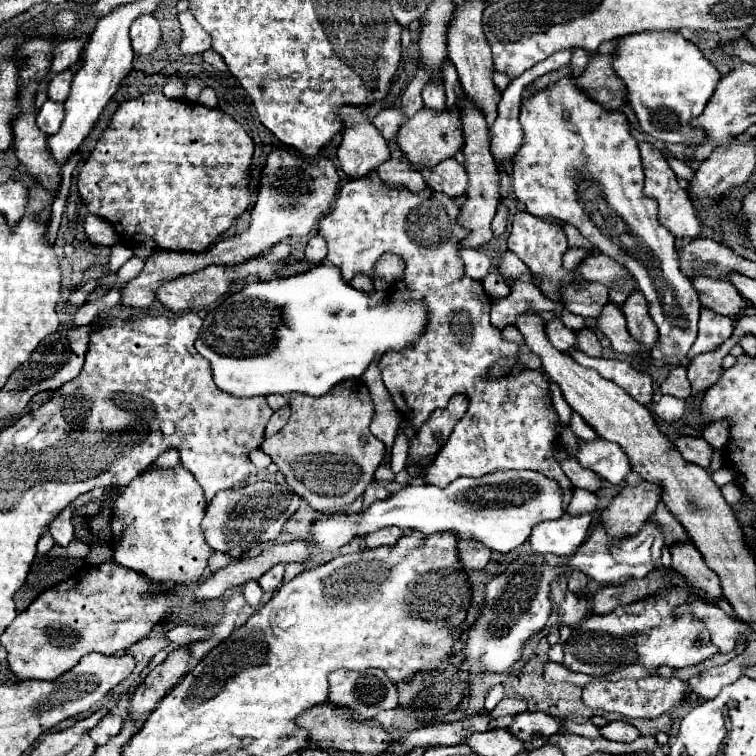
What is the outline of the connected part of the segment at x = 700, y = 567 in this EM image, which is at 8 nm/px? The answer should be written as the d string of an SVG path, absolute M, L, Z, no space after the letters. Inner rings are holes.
M692 542L672 546L672 566L682 574L694 590L700 590L708 604L718 604L722 598L722 588L716 574L706 566L700 552Z

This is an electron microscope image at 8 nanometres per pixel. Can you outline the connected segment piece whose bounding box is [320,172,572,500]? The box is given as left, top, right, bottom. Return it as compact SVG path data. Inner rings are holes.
M372 172L364 178L346 182L332 210L322 218L320 234L328 242L326 262L338 266L342 270L344 280L350 282L360 272L372 274L372 266L376 264L378 254L382 252L398 254L406 262L404 278L400 280L398 288L408 288L410 298L424 298L428 306L428 314L430 314L428 328L414 342L414 346L406 348L404 352L388 352L378 362L384 386L396 400L402 416L410 420L414 430L418 430L430 418L432 410L440 406L448 406L448 400L454 394L464 394L468 398L468 410L464 418L456 424L448 442L440 448L440 452L434 458L430 458L428 464L418 466L420 476L424 478L426 484L436 484L438 488L444 488L458 476L484 476L494 470L530 468L562 482L560 486L564 488L564 492L568 490L566 500L570 500L572 484L552 454L558 438L558 414L554 414L550 382L544 378L544 372L524 368L518 362L518 352L520 352L518 342L504 340L502 332L490 324L488 320L490 298L484 292L482 282L466 278L464 274L460 244L468 236L468 230L458 224L458 214L460 214L460 206L456 198L448 198L430 188L424 188L416 194L410 190L390 188L390 186L384 186L378 180L378 176L374 176ZM502 358L516 360L516 368L512 370L512 374L504 374L500 378L490 376L490 368Z

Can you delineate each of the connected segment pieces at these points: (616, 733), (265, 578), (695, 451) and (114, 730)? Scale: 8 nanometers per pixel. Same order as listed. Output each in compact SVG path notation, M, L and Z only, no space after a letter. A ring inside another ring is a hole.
M624 720L620 722L608 722L604 728L600 728L602 736L616 742L634 742L640 736L640 730Z
M278 564L278 566L274 566L272 570L268 570L266 574L260 576L258 584L262 586L264 592L276 592L276 590L278 590L278 586L280 586L282 580L284 580L284 568L286 568L284 564Z
M682 436L674 442L674 446L680 450L682 458L686 462L692 462L692 464L698 464L702 468L708 468L710 466L710 458L712 458L712 452L714 448L704 440L704 438L694 438L694 436Z
M106 714L92 730L90 730L90 738L100 746L106 744L112 736L116 736L122 730L122 718L116 714Z

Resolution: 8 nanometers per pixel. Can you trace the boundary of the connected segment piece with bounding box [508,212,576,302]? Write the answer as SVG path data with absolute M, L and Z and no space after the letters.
M516 212L512 220L512 232L510 232L508 244L512 244L512 252L518 254L518 258L532 270L534 284L540 288L540 292L552 302L560 302L560 286L576 278L574 272L568 272L562 268L562 254L568 248L562 226L556 222L554 224L544 222L542 218L536 218L528 212Z

